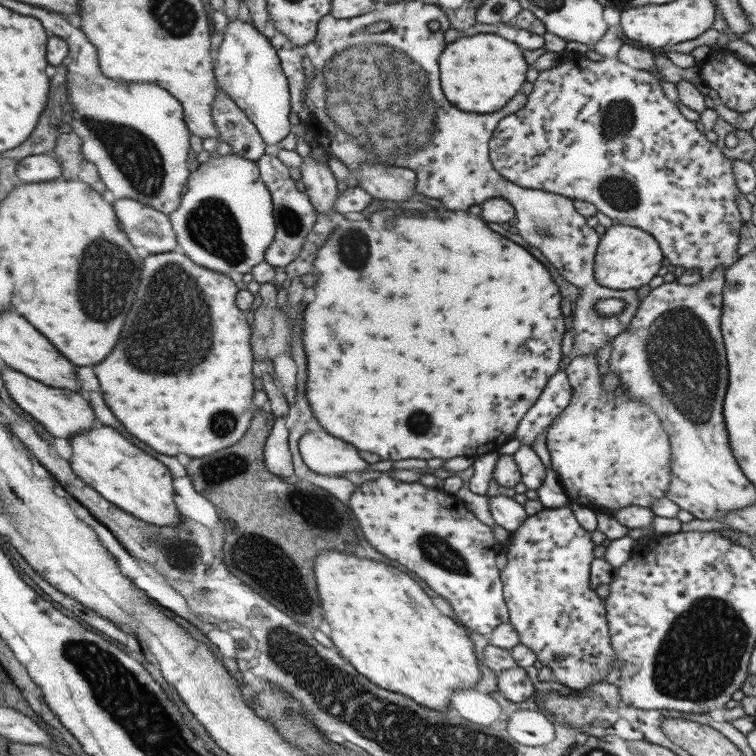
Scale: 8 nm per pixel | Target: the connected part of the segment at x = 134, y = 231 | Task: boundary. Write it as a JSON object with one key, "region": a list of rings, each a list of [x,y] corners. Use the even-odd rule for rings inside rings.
{"region":[[[120,198],[113,204],[123,232],[135,248],[144,248],[150,254],[162,254],[179,250],[177,237],[169,216],[132,198]]]}

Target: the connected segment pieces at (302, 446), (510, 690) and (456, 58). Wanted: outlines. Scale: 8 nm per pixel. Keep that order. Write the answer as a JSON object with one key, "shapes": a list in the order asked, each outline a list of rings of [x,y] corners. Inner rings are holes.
{"shapes":[[[[306,432],[298,444],[302,460],[318,474],[343,477],[348,472],[369,470],[368,462],[353,444],[327,432]]],[[[514,666],[497,673],[498,691],[512,702],[524,702],[534,694],[532,678],[522,667]]],[[[479,33],[446,46],[440,56],[440,80],[446,98],[458,110],[487,114],[504,109],[526,82],[528,63],[524,51],[512,39],[496,33]]]]}

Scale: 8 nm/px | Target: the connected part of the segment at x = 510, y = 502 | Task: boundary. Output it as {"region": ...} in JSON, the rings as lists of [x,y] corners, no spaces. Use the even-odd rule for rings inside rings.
{"region":[[[498,494],[488,497],[488,504],[495,523],[509,532],[518,530],[529,516],[524,505],[518,503],[512,497]]]}

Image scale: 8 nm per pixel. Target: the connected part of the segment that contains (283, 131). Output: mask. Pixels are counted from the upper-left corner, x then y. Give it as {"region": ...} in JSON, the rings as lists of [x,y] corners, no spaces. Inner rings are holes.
{"region":[[[238,17],[228,21],[223,36],[218,57],[214,60],[214,78],[252,122],[268,148],[278,150],[278,143],[290,134],[292,108],[289,82],[281,69],[276,49],[254,25],[238,20]]]}

